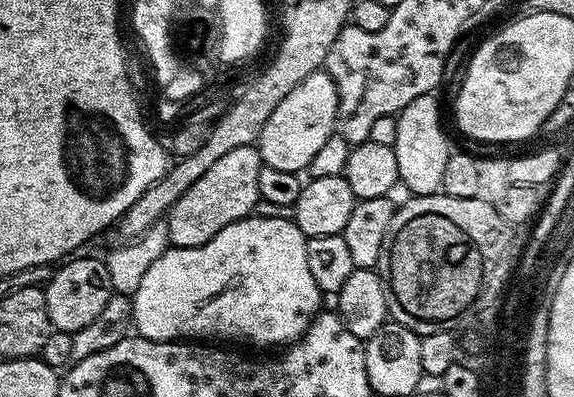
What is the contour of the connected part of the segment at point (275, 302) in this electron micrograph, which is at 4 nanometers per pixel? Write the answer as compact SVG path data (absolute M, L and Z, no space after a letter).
M253 214L226 226L226 230L218 230L218 234L202 246L169 247L146 271L137 292L130 297L135 331L147 340L200 342L212 338L208 336L217 336L220 342L237 340L256 348L294 344L322 308L320 287L310 275L310 266L306 262L307 245L308 237L302 234L295 219Z

